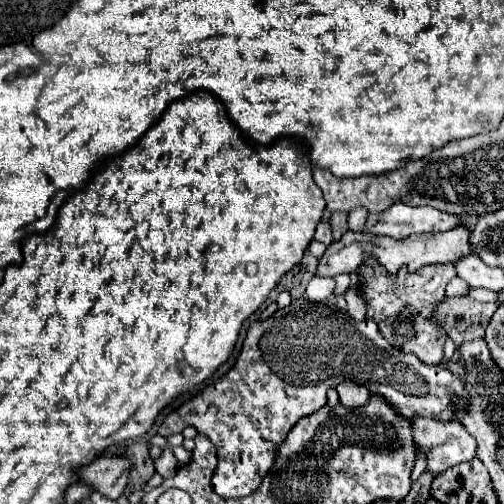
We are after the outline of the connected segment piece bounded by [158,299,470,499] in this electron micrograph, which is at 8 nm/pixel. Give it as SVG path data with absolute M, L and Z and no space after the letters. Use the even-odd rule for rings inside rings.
M296 299L288 307L278 309L270 319L252 323L234 369L230 369L218 383L208 385L200 395L170 413L162 427L158 427L158 435L170 437L174 433L182 433L182 429L188 425L196 427L198 433L204 433L218 451L218 467L212 477L214 491L224 499L248 497L260 487L262 479L272 469L276 461L276 449L286 439L288 431L298 423L298 419L318 411L326 403L326 391L336 387L342 379L356 381L370 393L382 395L394 407L394 411L406 419L432 417L450 421L454 419L454 413L468 407L470 393L456 375L442 365L426 365L416 355L398 351L386 343L374 321L354 321L346 311L324 301L316 303L308 299Z

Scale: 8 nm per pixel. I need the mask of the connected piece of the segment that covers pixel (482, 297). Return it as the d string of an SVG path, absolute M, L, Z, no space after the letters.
M470 288L468 296L480 302L495 303L497 301L497 293L488 289Z

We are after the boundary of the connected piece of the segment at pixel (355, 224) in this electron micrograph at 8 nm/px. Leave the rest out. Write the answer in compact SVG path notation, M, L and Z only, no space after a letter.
M358 207L358 209L350 211L350 217L348 217L348 225L350 225L350 229L358 231L358 229L366 223L366 217L368 217L368 211L366 211L364 207Z

